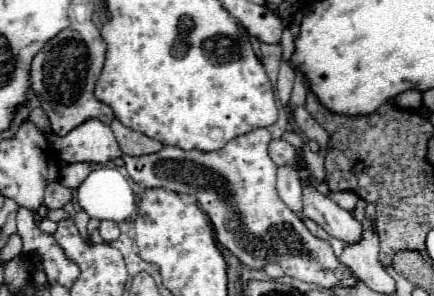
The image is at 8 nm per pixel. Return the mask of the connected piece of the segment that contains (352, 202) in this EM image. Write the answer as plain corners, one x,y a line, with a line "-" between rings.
341,191
341,193
331,193
331,199
339,205
339,207
343,207
343,209
347,209
347,211
355,211
355,205
357,205
357,201
359,201
359,197
355,195
355,193
351,193
351,191

